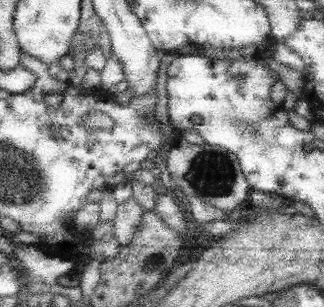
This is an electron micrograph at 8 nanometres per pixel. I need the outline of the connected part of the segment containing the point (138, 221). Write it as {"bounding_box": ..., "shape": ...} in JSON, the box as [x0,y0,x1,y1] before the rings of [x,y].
{"bounding_box":[113,196,147,246],"shape":[[[134,196],[119,206],[118,216],[113,224],[113,234],[121,246],[129,246],[135,240],[135,235],[139,232],[144,220],[145,212],[147,212],[146,209],[141,207]]]}

